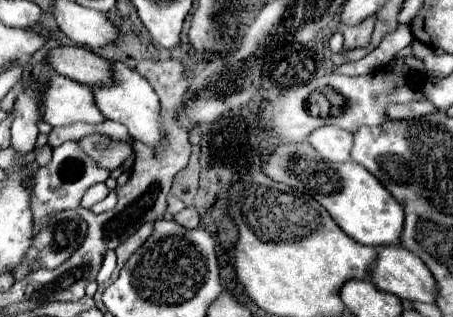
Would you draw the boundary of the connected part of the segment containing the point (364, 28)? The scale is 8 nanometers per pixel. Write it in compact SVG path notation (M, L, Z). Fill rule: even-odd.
M369 16L367 20L363 20L363 22L355 24L355 26L341 24L341 34L345 36L343 48L359 48L359 46L367 46L367 44L371 42L373 26L375 26L375 16Z

